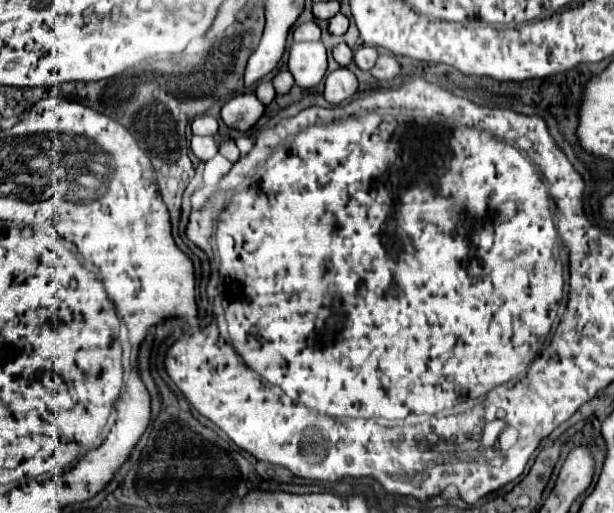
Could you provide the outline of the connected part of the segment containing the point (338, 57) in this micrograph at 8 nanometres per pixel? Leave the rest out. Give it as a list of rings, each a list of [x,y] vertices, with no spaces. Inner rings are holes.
[[[344,42],[336,44],[334,50],[332,50],[332,54],[334,54],[334,60],[336,60],[340,66],[348,66],[348,64],[352,62],[352,50],[350,50],[348,44],[344,44]]]

